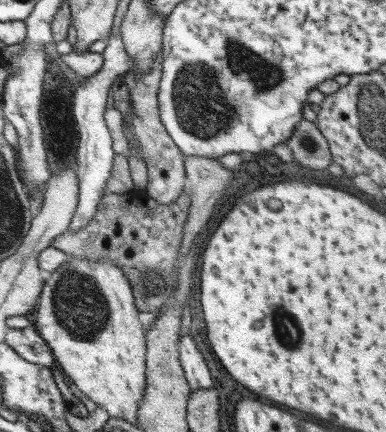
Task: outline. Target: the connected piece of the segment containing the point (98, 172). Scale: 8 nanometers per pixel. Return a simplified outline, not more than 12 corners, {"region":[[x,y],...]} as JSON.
{"region":[[121,37],[75,90],[79,196],[69,229],[87,226],[105,196],[115,151],[105,120],[116,77],[135,65]]}

